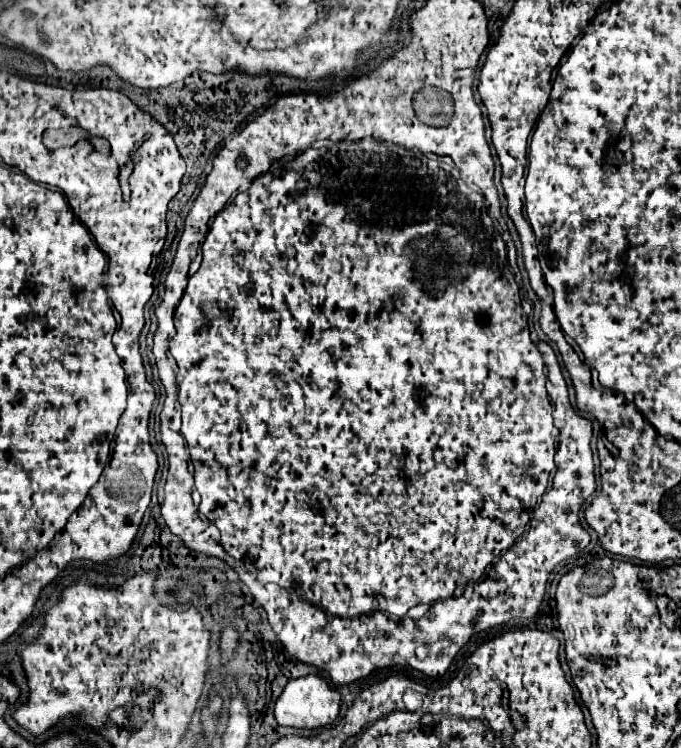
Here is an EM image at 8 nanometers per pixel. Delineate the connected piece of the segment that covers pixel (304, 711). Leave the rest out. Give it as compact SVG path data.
M307 675L289 681L275 703L275 719L281 727L319 729L333 723L337 715L339 715L339 693L335 689L329 689L329 685L317 675Z

